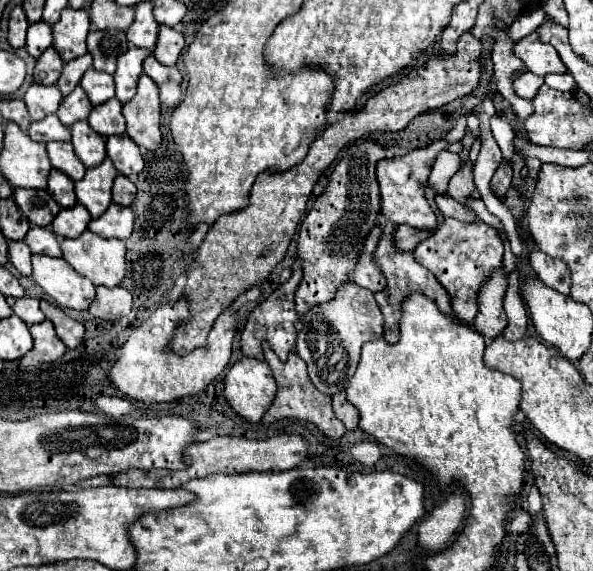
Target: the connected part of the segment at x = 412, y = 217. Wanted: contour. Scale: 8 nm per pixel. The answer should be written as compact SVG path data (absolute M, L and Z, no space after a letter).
M436 140L426 148L396 158L384 158L376 164L376 180L380 188L380 214L386 220L394 224L410 224L414 228L424 228L424 230L432 230L436 226L436 216L424 198L424 186L428 182L432 164L442 148L446 148L446 142Z

